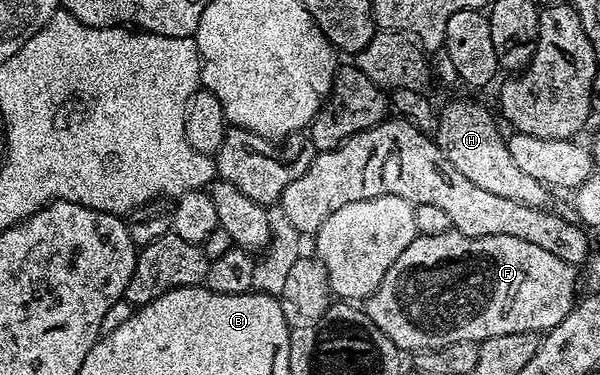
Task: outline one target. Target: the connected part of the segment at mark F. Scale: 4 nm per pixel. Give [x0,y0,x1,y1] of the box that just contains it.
[364,230,578,354]

